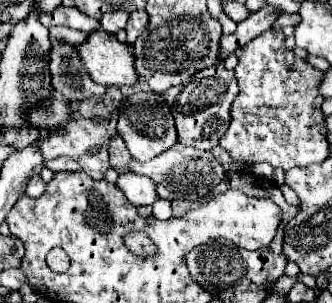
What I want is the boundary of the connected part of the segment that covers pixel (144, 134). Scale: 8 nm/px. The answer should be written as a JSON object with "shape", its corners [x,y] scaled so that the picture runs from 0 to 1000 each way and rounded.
{"shape":[[[422,300],[422,307],[386,314],[367,333],[367,353],[355,360],[349,426],[373,459],[392,512],[422,538],[452,531],[458,518],[494,505],[500,492],[512,492],[512,479],[530,472],[530,426],[524,426],[524,386],[512,373],[512,353],[500,327],[464,300]]]}

